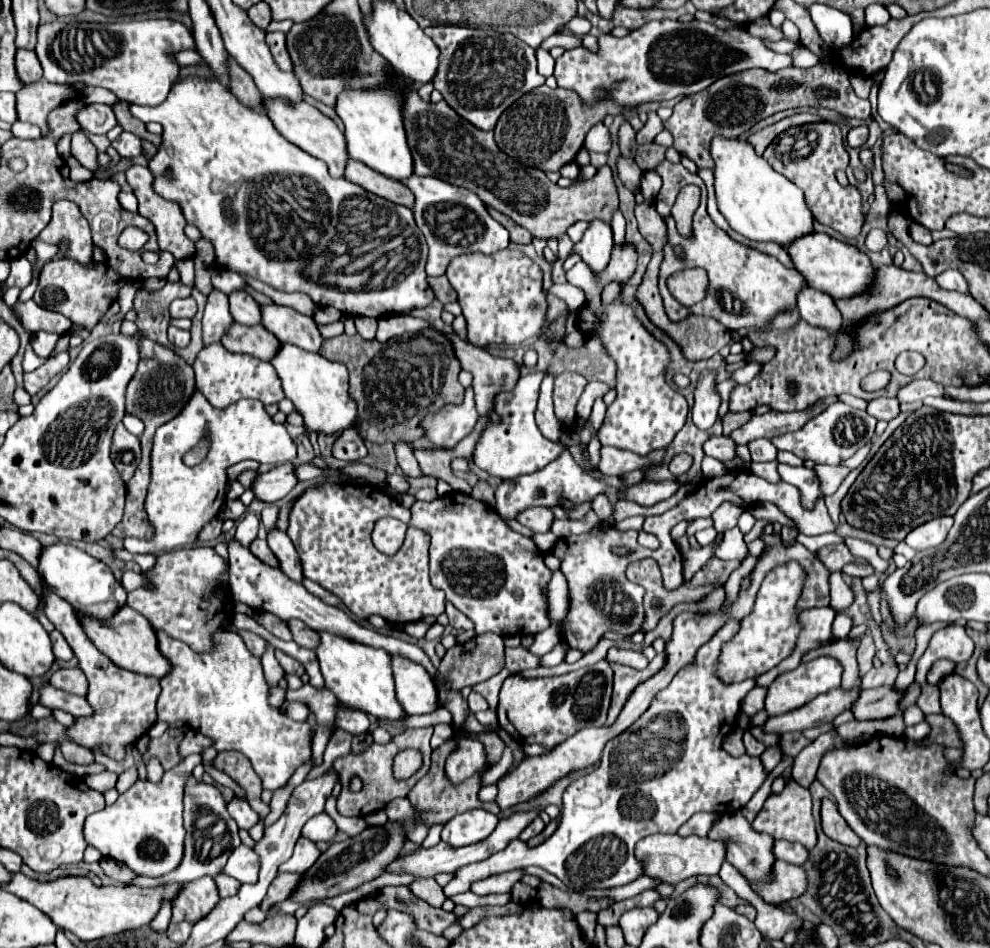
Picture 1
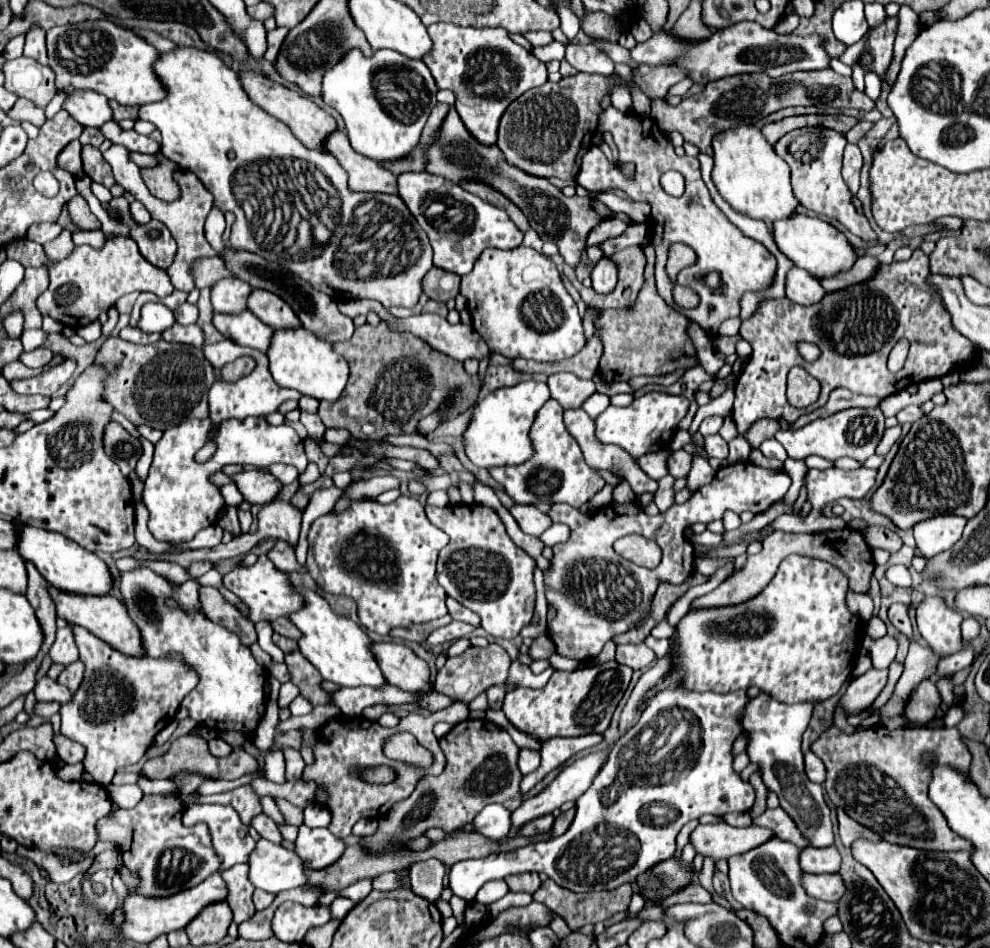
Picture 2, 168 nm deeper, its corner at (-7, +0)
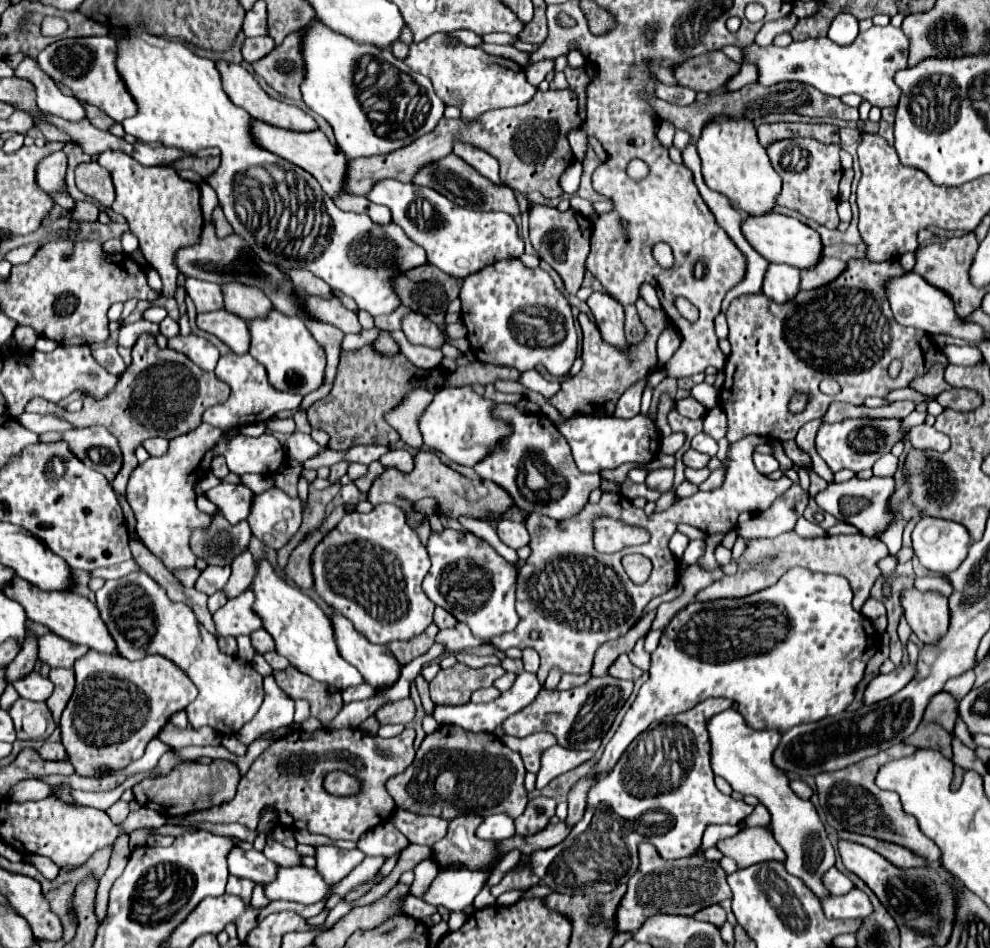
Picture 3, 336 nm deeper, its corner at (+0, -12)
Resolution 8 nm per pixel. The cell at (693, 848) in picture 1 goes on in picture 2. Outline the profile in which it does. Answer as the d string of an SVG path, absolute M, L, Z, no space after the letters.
M699 824L691 834L691 844L699 856L719 862L721 858L729 860L731 856L743 854L771 836L773 832L769 828L759 828L755 824L747 828L735 828L729 824Z

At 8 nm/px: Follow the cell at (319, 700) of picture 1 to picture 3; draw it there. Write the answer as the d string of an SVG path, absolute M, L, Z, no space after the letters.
M272 676L264 678L264 690L266 690L266 698L264 698L258 714L250 722L250 728L254 734L248 734L248 724L238 732L238 738L246 746L252 744L258 736L262 736L270 730L290 726L293 722L295 702L274 684Z

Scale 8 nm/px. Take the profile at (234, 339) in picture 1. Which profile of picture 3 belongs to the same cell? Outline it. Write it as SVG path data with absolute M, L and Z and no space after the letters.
M224 308L220 312L198 314L196 324L200 330L220 338L226 346L232 348L234 354L246 354L250 348L248 324L240 316L236 316Z

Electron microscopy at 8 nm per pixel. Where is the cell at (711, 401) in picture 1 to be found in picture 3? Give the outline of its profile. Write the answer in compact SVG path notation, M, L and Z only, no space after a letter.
M700 432L692 438L692 448L702 452L702 454L708 454L708 456L716 456L718 452L718 444L714 438L710 438L706 432Z

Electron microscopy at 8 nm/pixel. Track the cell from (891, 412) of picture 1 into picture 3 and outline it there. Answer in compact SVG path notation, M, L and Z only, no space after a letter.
M920 424L914 426L910 430L910 442L914 448L918 450L936 450L936 452L946 452L950 448L950 440L948 436L936 432L932 426L928 424Z

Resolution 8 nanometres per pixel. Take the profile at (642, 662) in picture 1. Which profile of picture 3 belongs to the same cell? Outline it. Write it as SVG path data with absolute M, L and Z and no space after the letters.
M624 654L624 656L620 656L620 658L610 666L610 672L608 672L608 674L614 676L614 678L620 678L620 680L638 680L638 678L642 676L642 670L636 668L636 666L630 662L630 658Z

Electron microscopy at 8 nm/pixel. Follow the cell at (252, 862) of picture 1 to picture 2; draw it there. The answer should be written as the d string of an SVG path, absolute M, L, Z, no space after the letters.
M263 838L251 852L247 866L251 884L265 892L277 894L305 884L305 866L301 864L299 856Z

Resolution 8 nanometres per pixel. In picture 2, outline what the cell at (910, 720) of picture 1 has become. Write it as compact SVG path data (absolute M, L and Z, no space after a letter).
M951 706L945 716L943 716L943 724L945 726L957 726L957 722L963 718L963 706Z

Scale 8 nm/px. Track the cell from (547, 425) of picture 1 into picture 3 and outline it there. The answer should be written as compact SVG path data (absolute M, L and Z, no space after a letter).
M496 404L494 412L500 420L512 424L512 436L504 444L498 444L492 456L486 456L474 466L476 474L500 484L520 510L540 512L554 520L578 514L588 502L588 494L600 486L600 476L576 468L568 442L542 412L520 412L512 404Z

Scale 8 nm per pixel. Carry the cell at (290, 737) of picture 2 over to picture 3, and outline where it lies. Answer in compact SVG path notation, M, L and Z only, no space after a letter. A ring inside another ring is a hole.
M346 728L338 732L330 730L292 730L286 736L274 740L250 766L248 774L240 780L238 792L232 802L194 812L186 818L204 822L240 822L248 828L256 828L264 808L272 806L278 812L278 824L292 830L308 830L324 834L332 840L358 842L362 834L378 824L390 820L396 804L386 792L386 782L404 772L414 758L414 730L406 728L394 738L380 738L362 732L360 728ZM384 748L392 756L382 758L374 750ZM332 770L342 770L360 780L360 792L350 796L332 796L324 790L324 776Z

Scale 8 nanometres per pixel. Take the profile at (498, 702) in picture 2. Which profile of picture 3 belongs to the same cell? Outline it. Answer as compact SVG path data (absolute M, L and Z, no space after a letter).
M490 686L490 688L484 688L484 690L476 690L472 694L472 702L474 704L486 704L486 702L496 700L496 696L500 696L500 692L494 686Z

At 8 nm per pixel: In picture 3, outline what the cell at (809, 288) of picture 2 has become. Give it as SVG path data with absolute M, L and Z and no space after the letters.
M768 264L762 292L778 304L792 300L800 290L800 272L788 264Z

